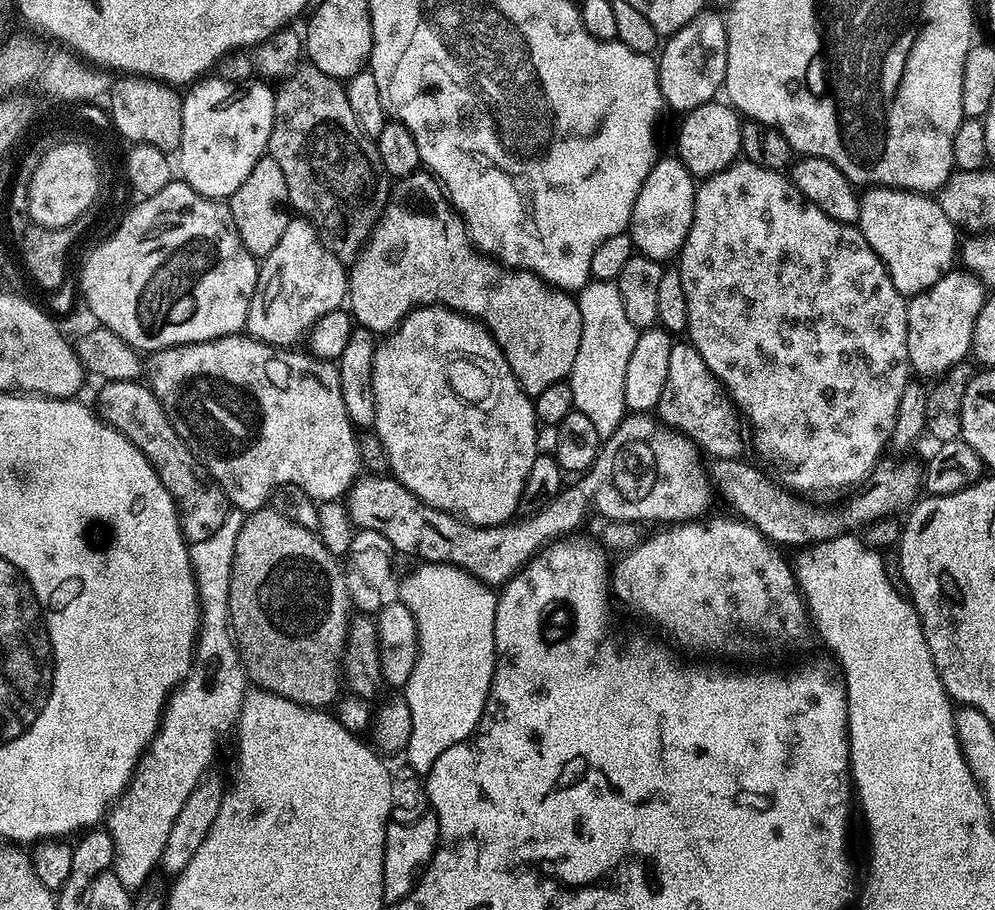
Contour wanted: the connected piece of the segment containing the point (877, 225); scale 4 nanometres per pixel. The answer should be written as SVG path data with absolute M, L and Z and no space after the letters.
M865 187L860 196L858 227L866 242L870 242L874 254L878 254L878 258L886 266L890 274L890 282L894 282L896 289L905 298L917 296L918 293L934 286L934 282L942 279L953 267L958 256L956 225L950 222L950 218L946 218L946 214L942 214L942 206L938 206L936 199L923 192L908 192L904 188Z

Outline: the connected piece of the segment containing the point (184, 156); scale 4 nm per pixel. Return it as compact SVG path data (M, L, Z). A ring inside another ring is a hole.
M219 78L208 79L193 83L182 96L178 176L198 194L223 201L231 198L234 190L246 182L250 170L254 170L254 162L266 154L274 126L276 94L260 78L242 84Z

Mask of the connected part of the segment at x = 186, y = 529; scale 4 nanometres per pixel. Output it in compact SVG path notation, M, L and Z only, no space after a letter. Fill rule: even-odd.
M139 379L109 380L100 385L95 404L100 419L111 428L117 428L152 463L162 486L166 486L176 503L185 541L188 544L203 542L218 534L218 526L226 522L230 511L228 494L205 472L204 465L188 449L186 442L182 442L152 389Z

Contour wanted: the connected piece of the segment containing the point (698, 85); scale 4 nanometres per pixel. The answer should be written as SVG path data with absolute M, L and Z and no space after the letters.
M711 10L699 12L690 18L690 22L686 22L686 26L682 26L682 30L674 33L663 48L658 56L658 86L664 95L665 105L671 111L673 108L677 114L683 114L717 99L724 87L726 74L726 30L723 19L717 16L716 20Z

